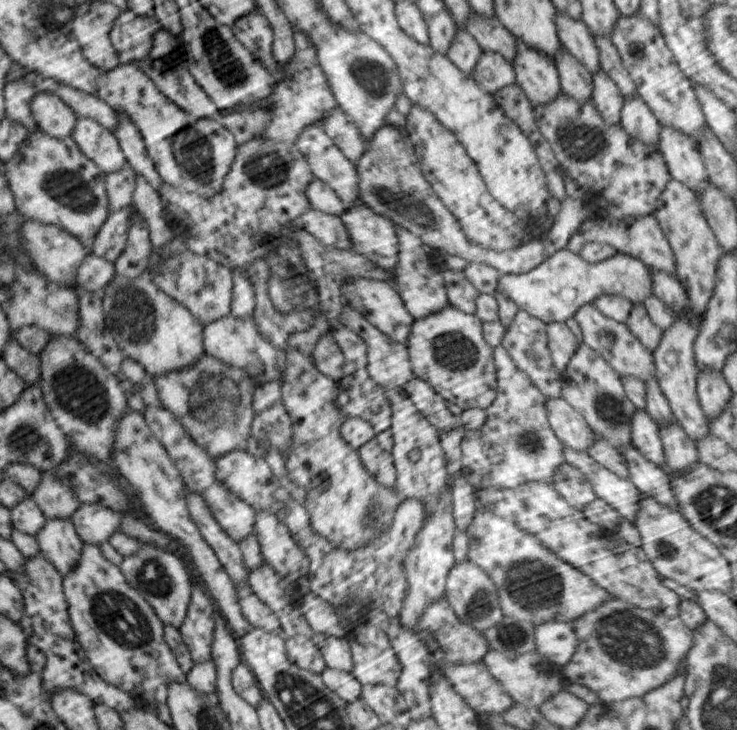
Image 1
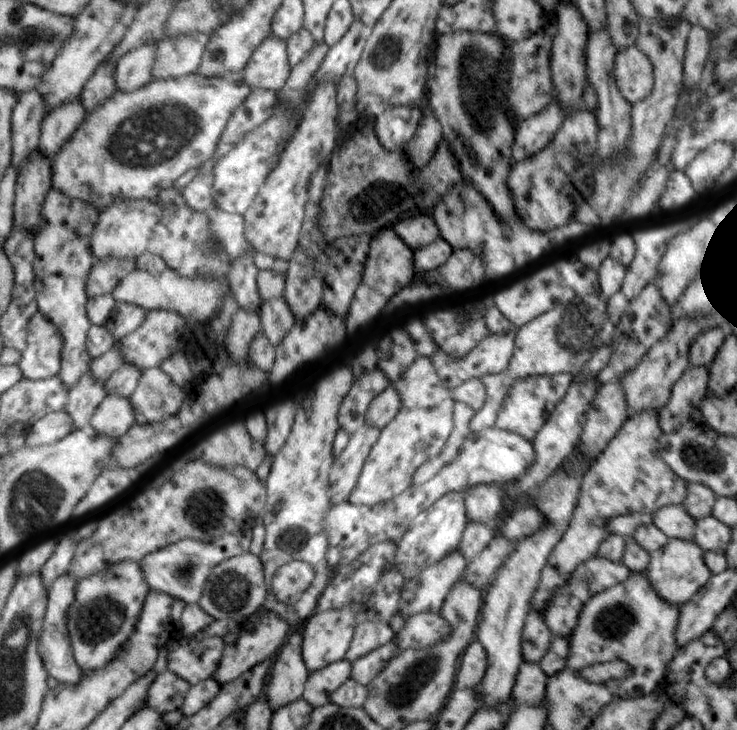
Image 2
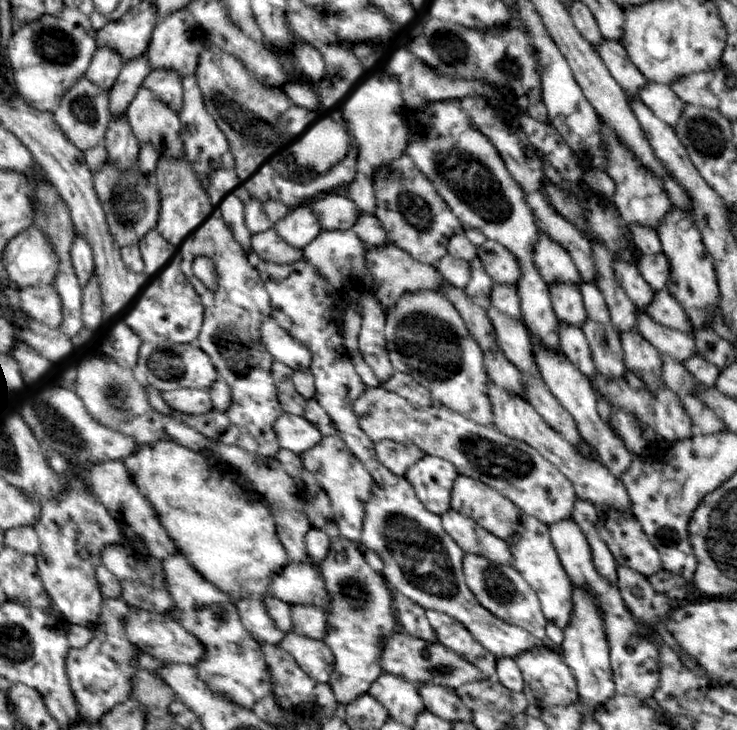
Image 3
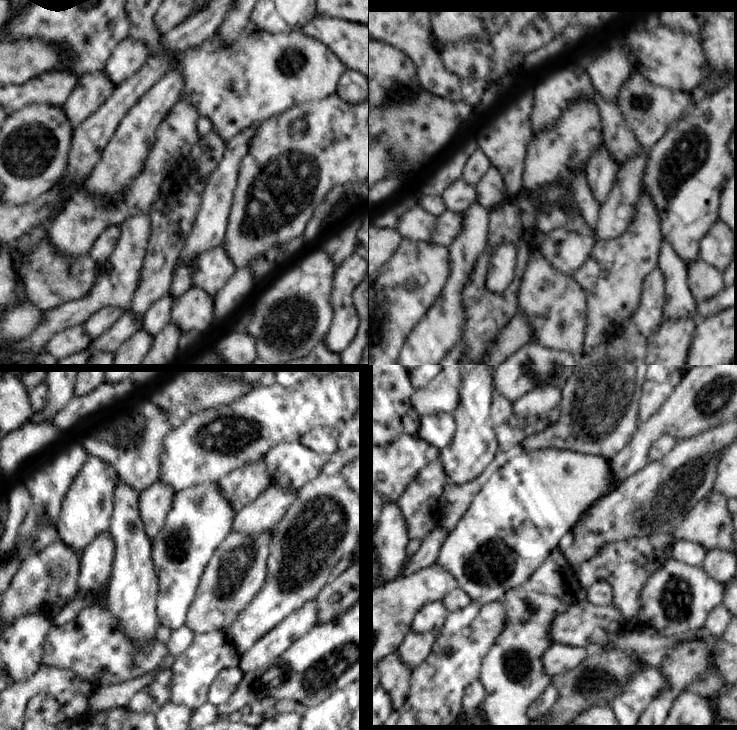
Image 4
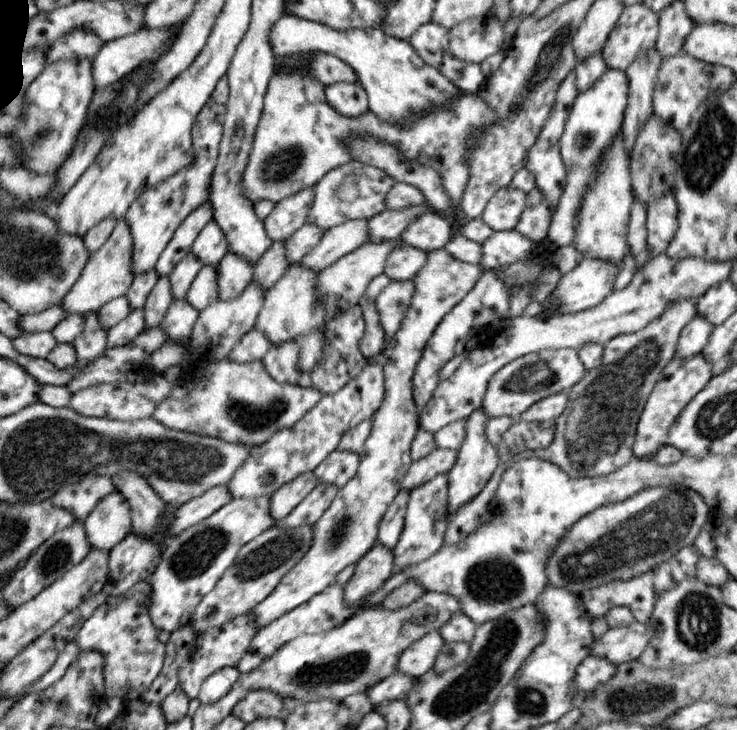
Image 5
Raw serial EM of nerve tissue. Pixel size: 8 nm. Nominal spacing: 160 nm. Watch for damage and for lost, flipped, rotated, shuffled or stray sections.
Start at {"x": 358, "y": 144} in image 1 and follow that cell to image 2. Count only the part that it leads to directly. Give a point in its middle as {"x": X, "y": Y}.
{"x": 395, "y": 129}

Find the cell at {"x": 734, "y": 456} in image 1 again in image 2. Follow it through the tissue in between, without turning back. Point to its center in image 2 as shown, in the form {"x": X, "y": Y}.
{"x": 48, "y": 430}

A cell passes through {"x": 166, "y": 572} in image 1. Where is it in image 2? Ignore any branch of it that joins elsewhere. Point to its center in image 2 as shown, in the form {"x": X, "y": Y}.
{"x": 561, "y": 615}

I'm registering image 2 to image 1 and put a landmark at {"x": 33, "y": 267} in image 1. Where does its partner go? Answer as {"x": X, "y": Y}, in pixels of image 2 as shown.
{"x": 695, "y": 270}

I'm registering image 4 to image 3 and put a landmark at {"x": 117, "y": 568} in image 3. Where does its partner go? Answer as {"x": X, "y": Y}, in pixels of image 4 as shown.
{"x": 598, "y": 569}

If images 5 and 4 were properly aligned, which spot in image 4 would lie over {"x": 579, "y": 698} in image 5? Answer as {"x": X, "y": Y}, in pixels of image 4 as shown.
{"x": 557, "y": 676}

